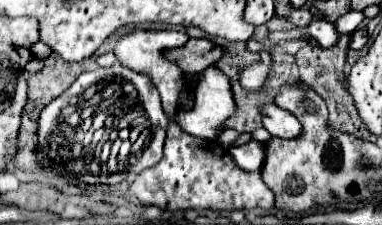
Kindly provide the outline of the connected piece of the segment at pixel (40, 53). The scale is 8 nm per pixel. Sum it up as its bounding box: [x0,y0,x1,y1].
[29,41,53,61]

